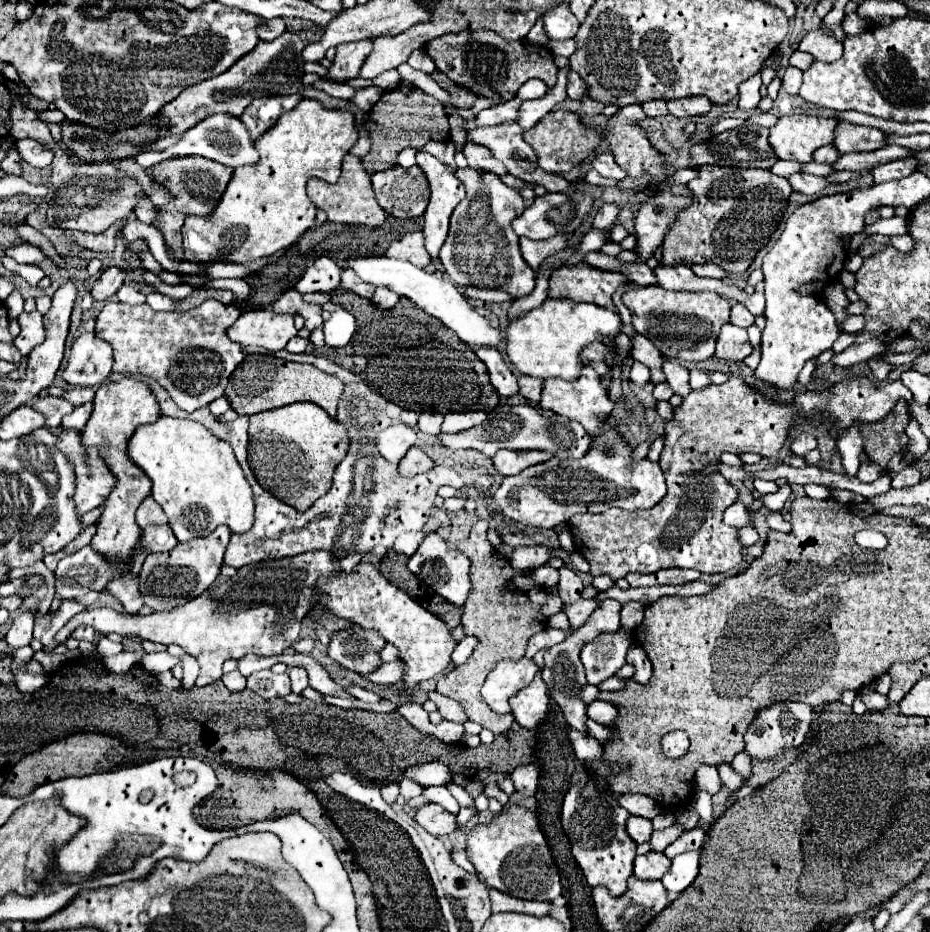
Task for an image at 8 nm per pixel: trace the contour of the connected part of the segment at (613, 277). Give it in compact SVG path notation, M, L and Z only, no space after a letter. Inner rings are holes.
M581 262L581 264L577 264L577 266L561 266L559 272L553 272L553 274L551 274L551 280L549 280L549 296L551 296L551 298L567 296L567 298L571 298L571 300L575 300L575 302L593 302L593 304L603 306L603 308L613 308L613 310L617 312L617 308L615 308L615 304L613 304L613 294L615 294L619 288L629 288L629 286L631 286L631 280L629 280L627 276L623 276L621 272L597 270L597 268Z

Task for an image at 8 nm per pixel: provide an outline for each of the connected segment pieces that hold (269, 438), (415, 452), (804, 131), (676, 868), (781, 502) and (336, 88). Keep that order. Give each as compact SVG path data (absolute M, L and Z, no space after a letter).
M295 402L251 416L249 452L263 452L263 448L281 448L281 460L255 460L255 456L249 456L257 482L277 500L297 510L307 510L317 498L331 490L333 472L349 450L349 436L347 428L327 416L323 408L313 402Z
M411 448L407 454L405 454L405 458L399 462L399 474L401 476L417 476L417 474L421 474L421 472L427 472L427 470L431 470L435 464L433 464L433 460L423 452L423 450L419 450L419 448Z
M807 114L781 116L777 126L771 128L769 142L781 160L811 162L813 152L833 142L835 118L815 118Z
M701 850L675 856L671 860L671 868L661 880L663 886L675 894L681 894L685 888L689 888L699 874L699 858L701 858Z
M785 484L785 486L779 486L779 490L775 494L763 496L763 504L773 512L781 512L789 496L791 496L791 484Z
M317 80L313 84L313 88L317 90L323 90L325 94L333 96L333 98L339 98L339 100L347 100L355 94L355 88L349 86L349 84L335 84L335 82L329 82L329 80Z

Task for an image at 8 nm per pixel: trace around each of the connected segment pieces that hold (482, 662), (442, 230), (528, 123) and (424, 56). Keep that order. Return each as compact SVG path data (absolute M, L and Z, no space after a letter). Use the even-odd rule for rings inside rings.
M471 534L467 540L457 544L457 550L467 554L471 560L471 592L467 596L465 608L463 608L463 620L461 626L465 634L471 634L477 638L477 646L473 648L471 658L467 664L443 674L437 680L437 692L445 694L453 700L457 700L471 722L481 724L483 728L489 728L493 734L503 734L511 728L513 722L507 718L491 712L487 706L483 706L479 688L483 686L487 674L491 668L501 660L519 660L527 648L527 640L543 630L547 626L547 618L541 614L539 606L531 606L543 600L531 600L529 590L537 584L533 582L533 568L529 570L513 570L507 558L499 558L499 552L493 550L485 534Z
M417 152L417 166L425 172L425 176L429 180L429 186L431 186L431 198L429 198L427 210L423 214L423 236L425 236L425 248L427 248L429 256L435 260L439 250L441 250L441 246L443 246L443 240L447 238L451 212L465 198L465 188L445 164L441 164L435 156L431 156L427 152Z
M569 68L559 70L557 86L551 92L547 92L543 98L523 100L521 110L519 110L519 124L521 124L523 130L533 128L547 112L553 110L555 104L559 104L567 98L567 94L565 94L565 76L567 76L567 72L569 72Z
M419 48L419 50L411 52L411 56L409 56L407 62L409 62L411 68L417 68L417 70L427 72L427 74L431 74L431 72L435 70L435 62L433 62L433 58L425 52L425 48Z

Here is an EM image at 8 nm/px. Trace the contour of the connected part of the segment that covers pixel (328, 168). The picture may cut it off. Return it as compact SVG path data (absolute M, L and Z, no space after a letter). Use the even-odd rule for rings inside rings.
M301 100L295 110L281 116L279 122L255 142L261 160L253 166L243 166L235 170L213 216L187 216L183 226L185 258L189 262L207 262L211 258L245 262L271 256L277 250L291 246L297 238L301 238L301 234L305 234L315 224L317 208L307 196L309 178L321 178L321 174L331 174L331 182L337 182L341 176L343 156L353 148L357 138L359 134L355 118L347 108L327 108L317 100Z

